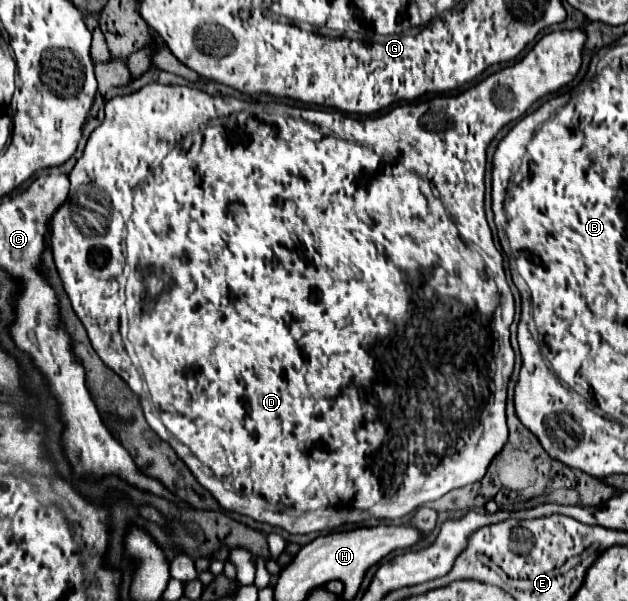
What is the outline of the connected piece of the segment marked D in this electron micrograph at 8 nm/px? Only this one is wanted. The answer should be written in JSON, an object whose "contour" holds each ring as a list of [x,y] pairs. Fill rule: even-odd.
{"contour":[[[582,30],[544,34],[520,62],[490,74],[460,94],[434,96],[418,104],[399,104],[388,114],[368,118],[354,118],[336,109],[312,106],[296,108],[278,102],[254,104],[232,96],[210,96],[202,90],[178,84],[148,84],[138,92],[106,102],[104,122],[90,134],[82,158],[70,172],[70,196],[52,218],[50,248],[54,264],[96,354],[138,394],[150,428],[174,448],[196,480],[226,510],[284,528],[290,534],[310,534],[368,518],[402,518],[454,488],[478,482],[486,474],[488,464],[508,440],[506,386],[515,363],[509,330],[514,320],[514,297],[506,280],[502,254],[492,242],[484,214],[486,148],[510,120],[518,120],[536,100],[556,92],[578,74],[582,46]],[[94,190],[104,192],[102,196],[110,200],[110,218],[96,218],[88,224],[88,218],[82,216],[82,220],[76,222],[74,212],[82,208],[76,208],[72,194],[92,196]],[[128,214],[130,222],[126,228]],[[222,404],[224,444],[220,442]],[[202,438],[208,438],[208,444],[202,444]]]}

